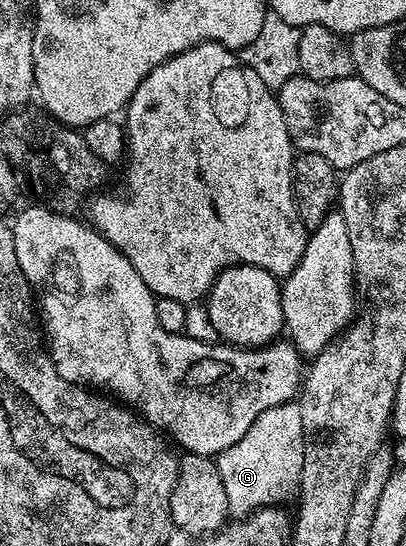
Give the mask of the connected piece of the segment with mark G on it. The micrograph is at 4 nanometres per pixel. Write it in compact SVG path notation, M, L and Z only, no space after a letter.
M291 401L262 411L246 434L233 447L217 454L216 466L226 490L229 514L243 519L261 508L283 506L297 494L302 463L305 461L305 436L299 402Z

